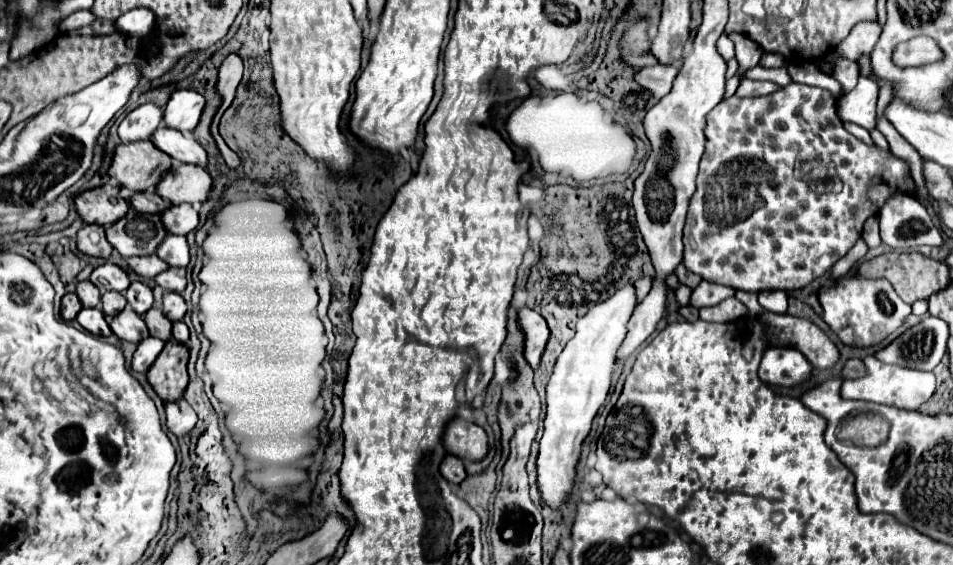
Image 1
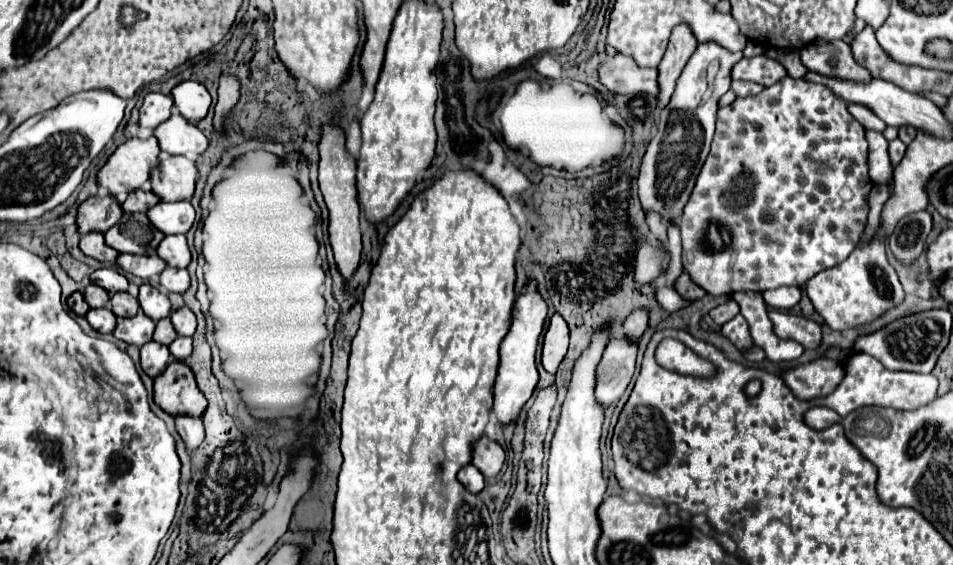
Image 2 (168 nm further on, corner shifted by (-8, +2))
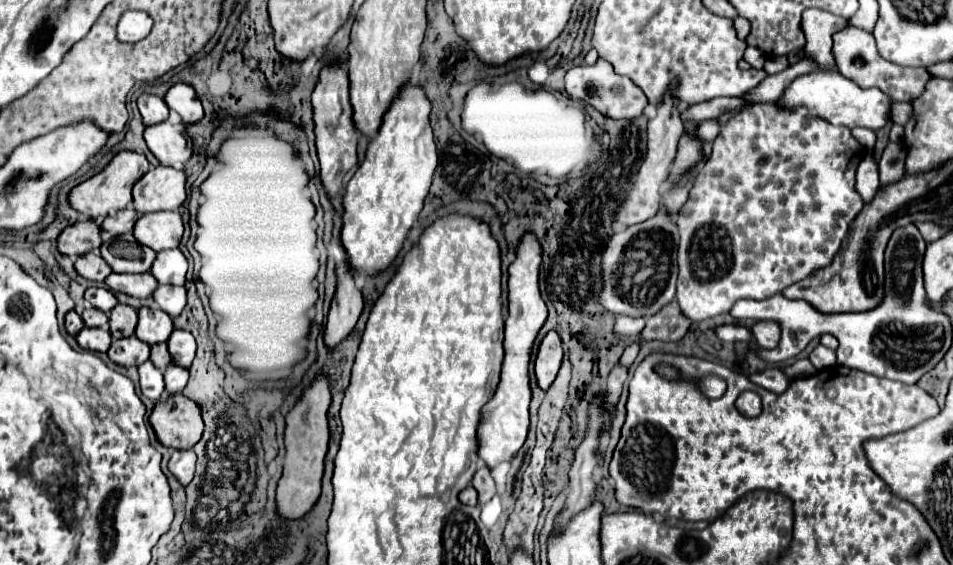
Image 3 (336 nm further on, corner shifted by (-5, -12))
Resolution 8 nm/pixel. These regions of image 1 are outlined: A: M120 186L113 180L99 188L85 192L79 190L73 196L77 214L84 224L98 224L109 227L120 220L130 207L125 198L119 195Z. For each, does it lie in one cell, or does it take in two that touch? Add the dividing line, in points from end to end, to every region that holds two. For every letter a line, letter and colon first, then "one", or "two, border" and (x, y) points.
A: one

